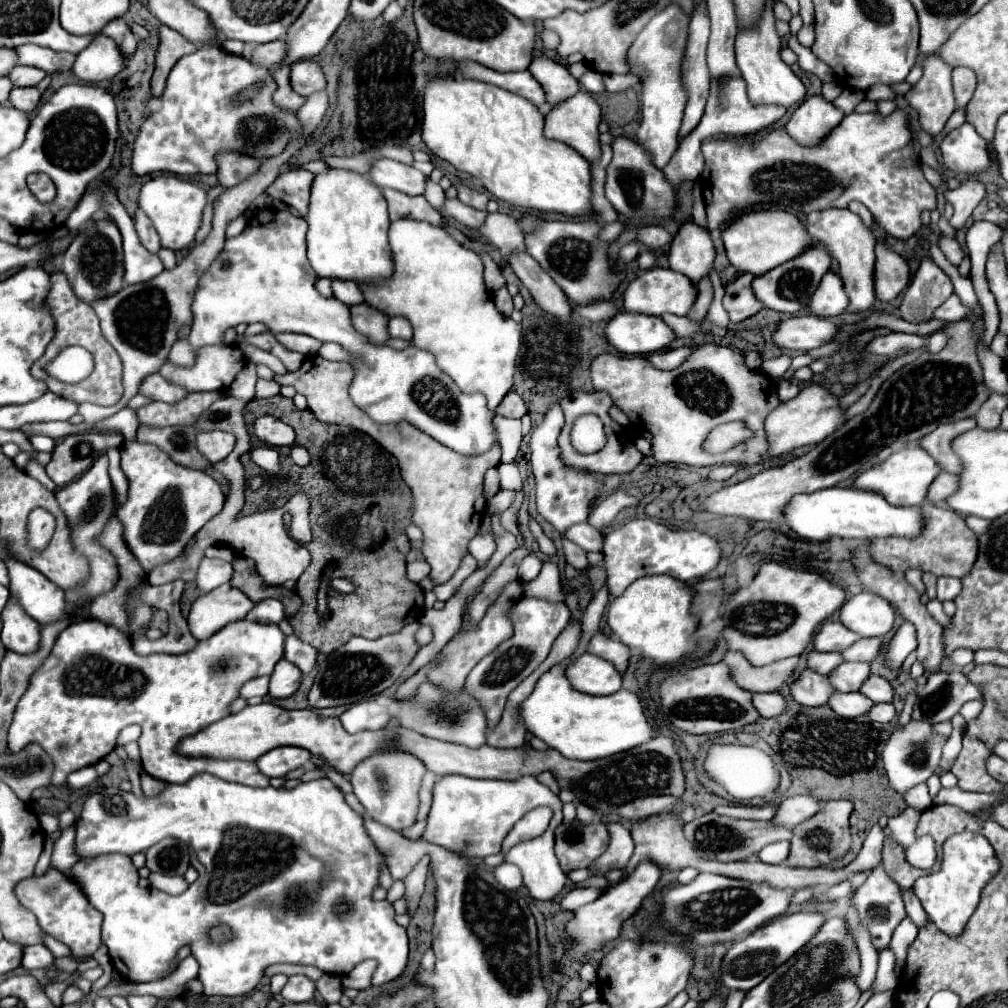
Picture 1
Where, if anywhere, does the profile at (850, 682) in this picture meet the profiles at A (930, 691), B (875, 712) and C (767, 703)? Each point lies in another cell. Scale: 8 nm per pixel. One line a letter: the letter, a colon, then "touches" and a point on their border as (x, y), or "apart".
A: apart
B: apart
C: apart

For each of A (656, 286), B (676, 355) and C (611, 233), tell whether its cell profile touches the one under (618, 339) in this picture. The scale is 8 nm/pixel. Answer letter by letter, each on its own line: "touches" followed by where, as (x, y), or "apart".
A: touches (641, 313)
B: touches (655, 351)
C: apart

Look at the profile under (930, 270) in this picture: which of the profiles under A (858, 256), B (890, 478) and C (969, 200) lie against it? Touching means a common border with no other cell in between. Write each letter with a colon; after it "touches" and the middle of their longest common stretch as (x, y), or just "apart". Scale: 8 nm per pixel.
A: apart
B: apart
C: apart

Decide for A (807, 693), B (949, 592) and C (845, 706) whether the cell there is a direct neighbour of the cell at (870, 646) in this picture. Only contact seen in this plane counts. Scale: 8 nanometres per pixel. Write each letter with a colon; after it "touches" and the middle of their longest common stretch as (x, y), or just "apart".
A: apart
B: apart
C: apart

